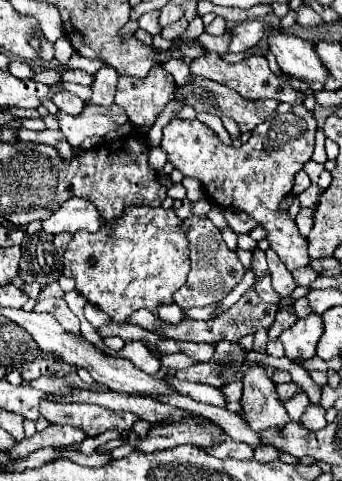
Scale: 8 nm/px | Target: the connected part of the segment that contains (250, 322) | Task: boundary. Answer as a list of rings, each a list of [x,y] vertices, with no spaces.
[[[251,286],[245,294],[245,298],[241,302],[237,302],[233,308],[229,308],[227,312],[223,312],[219,318],[215,320],[207,320],[207,322],[195,322],[195,320],[181,320],[179,324],[169,324],[169,322],[163,322],[159,316],[155,316],[153,312],[147,312],[147,310],[139,310],[139,312],[133,312],[127,320],[123,320],[123,324],[137,324],[141,326],[143,330],[147,332],[153,332],[157,336],[163,336],[163,338],[169,338],[169,340],[191,340],[191,342],[215,342],[215,340],[229,340],[229,342],[237,342],[241,340],[243,336],[247,334],[255,334],[259,328],[269,328],[273,324],[273,318],[275,318],[275,304],[267,304],[263,300],[259,300],[255,288]]]

